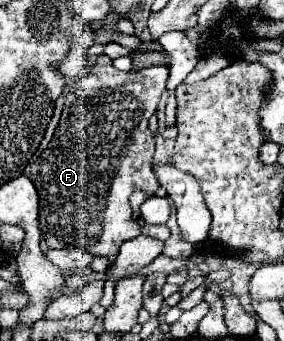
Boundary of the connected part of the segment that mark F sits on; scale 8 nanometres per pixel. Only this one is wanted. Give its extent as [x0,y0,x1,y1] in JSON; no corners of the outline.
[31,55,169,263]

